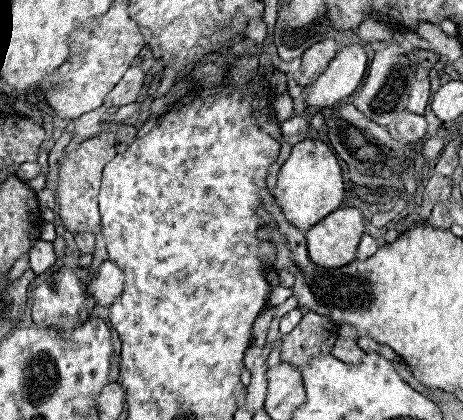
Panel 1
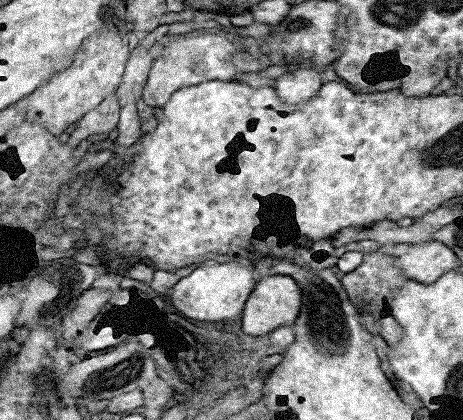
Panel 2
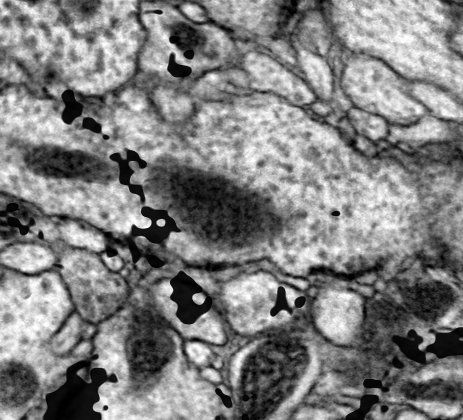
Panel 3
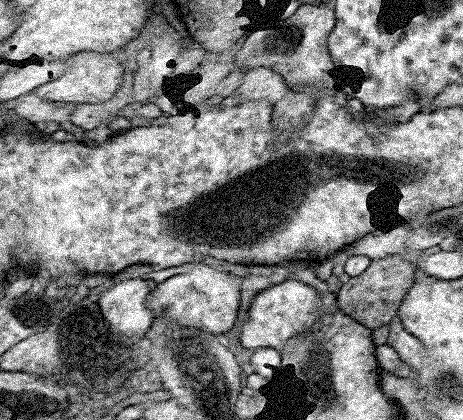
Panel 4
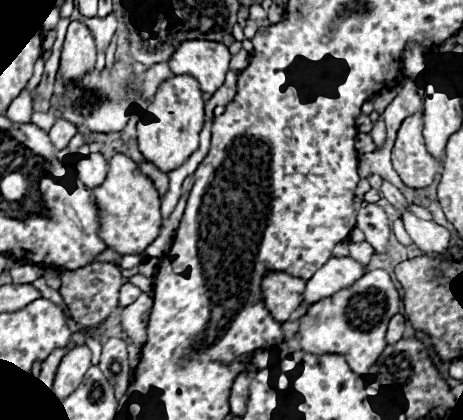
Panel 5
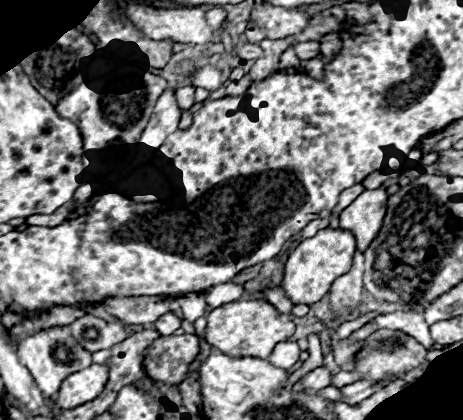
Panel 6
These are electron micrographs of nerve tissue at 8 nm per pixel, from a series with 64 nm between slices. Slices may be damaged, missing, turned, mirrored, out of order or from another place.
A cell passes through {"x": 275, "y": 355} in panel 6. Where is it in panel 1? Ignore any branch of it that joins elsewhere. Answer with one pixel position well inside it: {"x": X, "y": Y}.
{"x": 368, "y": 247}

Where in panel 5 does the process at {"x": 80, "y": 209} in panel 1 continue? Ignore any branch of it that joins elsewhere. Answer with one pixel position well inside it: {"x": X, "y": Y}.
{"x": 371, "y": 221}

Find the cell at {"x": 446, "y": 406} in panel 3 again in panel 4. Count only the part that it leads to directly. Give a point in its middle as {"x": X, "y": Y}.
{"x": 32, "y": 401}

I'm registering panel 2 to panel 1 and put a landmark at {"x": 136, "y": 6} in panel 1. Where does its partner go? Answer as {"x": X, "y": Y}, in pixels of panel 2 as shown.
{"x": 27, "y": 121}

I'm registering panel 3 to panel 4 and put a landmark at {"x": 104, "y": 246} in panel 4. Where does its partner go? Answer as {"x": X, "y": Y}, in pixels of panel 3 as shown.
{"x": 355, "y": 248}

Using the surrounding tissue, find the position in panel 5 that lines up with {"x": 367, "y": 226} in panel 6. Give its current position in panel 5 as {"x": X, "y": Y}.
{"x": 193, "y": 58}

